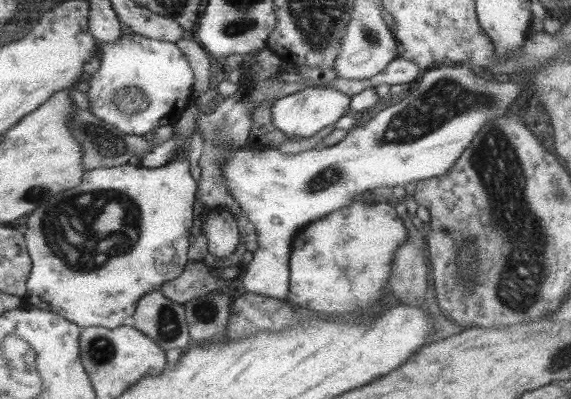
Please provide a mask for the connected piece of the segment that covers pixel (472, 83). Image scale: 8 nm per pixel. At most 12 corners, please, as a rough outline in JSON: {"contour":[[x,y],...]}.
{"contour":[[425,70],[334,146],[247,143],[221,177],[259,235],[241,287],[285,299],[296,234],[449,172],[528,86]]}

